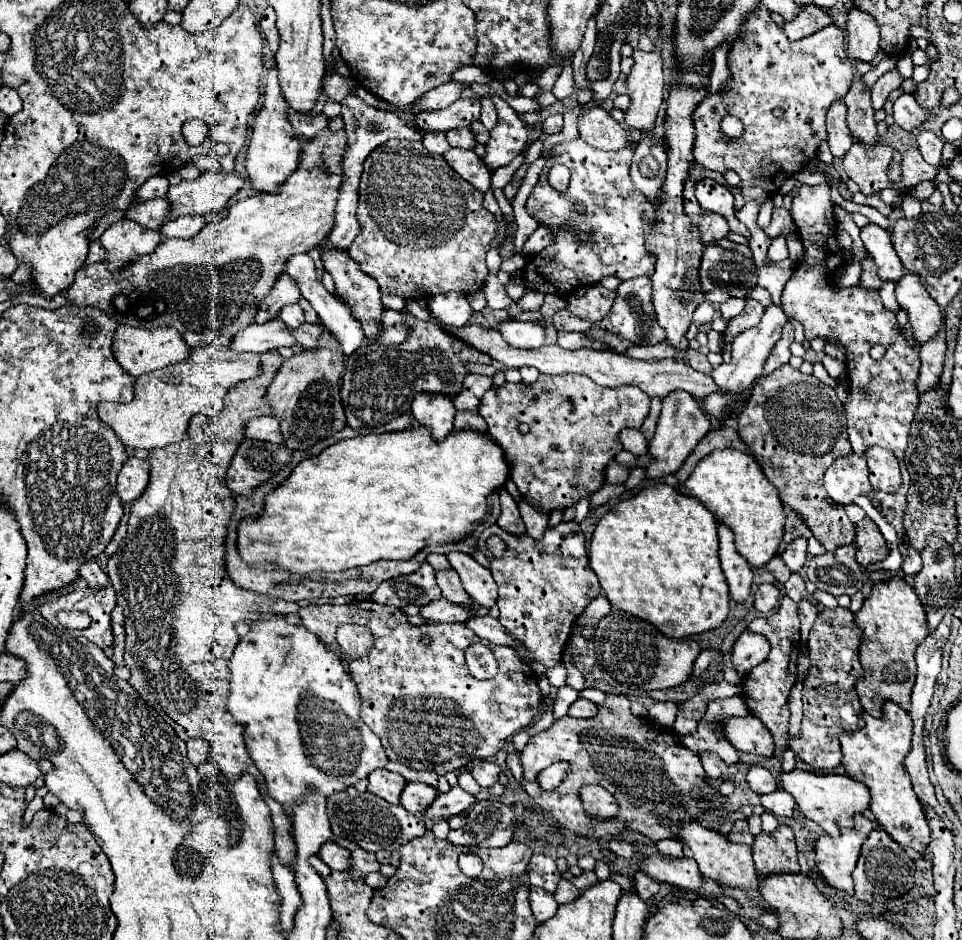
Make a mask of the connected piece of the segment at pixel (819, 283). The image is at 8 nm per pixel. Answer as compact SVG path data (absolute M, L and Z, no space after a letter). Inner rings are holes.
M801 186L799 194L793 198L791 218L795 222L797 234L805 248L803 264L809 268L795 268L791 280L787 282L781 306L785 314L793 316L805 326L805 340L813 340L813 336L823 338L825 342L837 342L847 350L847 370L849 370L849 392L851 396L845 402L847 412L847 432L853 452L835 460L825 474L825 490L837 504L851 504L861 494L873 494L865 464L865 450L869 446L889 446L889 450L897 456L899 468L903 474L903 484L897 494L883 494L874 491L874 497L883 504L881 514L887 522L897 530L899 538L903 538L903 514L905 514L905 494L909 488L909 474L903 462L903 452L909 440L909 426L913 422L913 414L919 404L919 392L915 388L915 380L919 374L921 360L917 350L909 346L903 338L903 330L899 330L895 314L885 310L877 290L865 290L861 284L851 288L837 288L837 268L841 268L847 258L843 248L839 248L835 240L835 216L833 202L829 196L829 186ZM875 344L889 346L881 360L873 360L869 350Z

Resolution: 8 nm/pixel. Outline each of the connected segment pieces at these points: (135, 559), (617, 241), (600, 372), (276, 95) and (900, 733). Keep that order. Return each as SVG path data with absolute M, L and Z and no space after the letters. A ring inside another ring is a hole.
M275 350L261 354L261 374L249 382L233 386L225 398L225 410L219 416L193 416L185 440L151 450L147 458L151 464L149 486L141 498L133 502L127 536L121 540L119 550L109 556L105 570L111 586L115 588L117 604L125 614L125 664L131 670L129 682L149 706L171 716L191 738L203 738L209 746L209 760L221 768L227 780L239 780L245 772L257 772L257 768L249 762L249 754L243 744L243 728L227 712L229 660L239 642L235 622L247 618L249 612L277 616L299 610L297 602L285 602L269 594L237 588L225 568L227 524L235 510L235 494L227 488L225 474L243 440L241 426L245 426L245 422L253 416L269 414L269 406L265 406L265 392L279 370L281 360L281 354ZM177 662L187 664L185 674L177 670Z
M581 138L555 146L527 200L527 212L537 222L551 226L555 242L541 254L527 258L521 272L527 290L567 298L573 290L597 284L605 276L615 276L625 282L653 274L653 258L645 250L645 226L653 222L655 208L629 178L631 158L633 150L605 152L589 146ZM553 164L565 164L571 170L571 184L565 194L547 182L547 172ZM575 200L587 206L587 214L573 210Z
M469 324L469 326L463 326L463 328L449 330L449 332L453 336L457 336L457 338L461 338L463 342L469 342L473 348L489 354L493 360L503 362L507 368L535 366L543 374L567 374L567 372L575 372L575 374L589 376L599 386L625 386L625 384L633 384L633 386L639 386L643 392L647 392L651 398L665 398L667 394L671 394L675 390L685 390L695 400L701 402L705 396L715 394L719 390L709 374L697 372L687 362L679 362L675 358L643 362L643 360L633 360L629 356L615 354L615 352L595 352L595 350L587 350L587 348L565 350L565 348L561 348L557 344L555 346L541 346L541 348L515 348L515 346L507 344L497 330L491 330L491 328L485 330L485 328L477 326L477 324Z
M273 68L267 72L267 78L265 78L265 102L263 102L263 108L259 110L259 114L255 116L251 142L249 142L247 156L245 156L247 178L257 192L279 194L285 180L299 166L301 142L297 140L297 136L291 130L291 122L287 120L287 112L289 112L289 106L285 106L285 98L281 94L279 80L277 80L277 70Z
M893 702L883 706L883 718L873 718L867 712L863 714L865 728L857 732L841 734L841 750L843 750L843 766L849 778L863 782L871 790L871 812L877 816L879 824L885 832L901 844L905 850L913 848L921 854L929 842L929 824L925 826L925 814L919 798L913 792L911 778L905 770L905 756L911 750L913 722L909 714L897 708Z

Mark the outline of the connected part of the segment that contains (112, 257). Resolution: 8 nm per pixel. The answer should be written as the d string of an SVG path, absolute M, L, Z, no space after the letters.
M121 218L103 232L99 242L107 250L105 264L109 266L109 270L119 272L135 260L139 260L141 256L151 254L161 242L161 236L159 232L145 230L143 226Z

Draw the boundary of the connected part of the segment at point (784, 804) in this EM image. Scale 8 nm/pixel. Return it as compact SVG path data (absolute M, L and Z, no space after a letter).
M778 789L771 794L759 796L761 805L768 809L772 810L772 814L776 816L783 816L783 818L791 818L793 814L793 808L795 808L795 800L789 792L785 792L782 789Z

